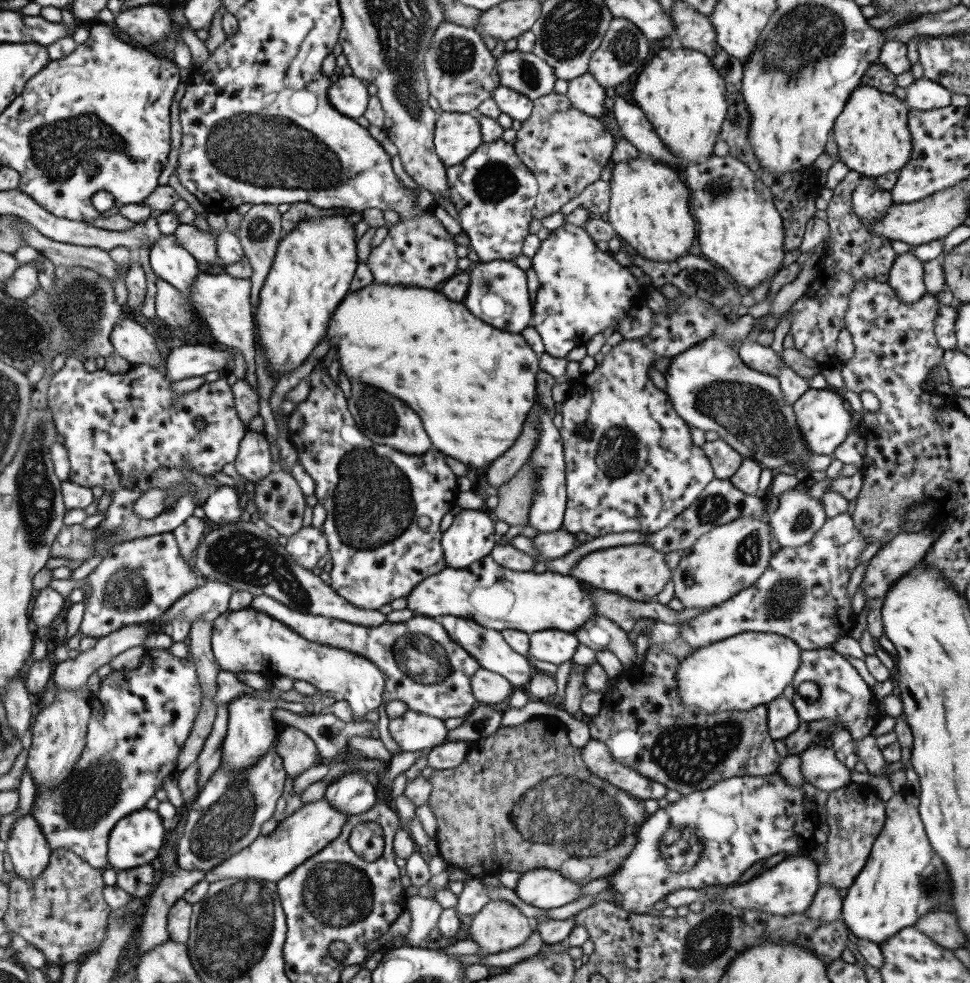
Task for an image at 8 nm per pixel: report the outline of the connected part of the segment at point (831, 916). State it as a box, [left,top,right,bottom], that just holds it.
[803,885,841,924]

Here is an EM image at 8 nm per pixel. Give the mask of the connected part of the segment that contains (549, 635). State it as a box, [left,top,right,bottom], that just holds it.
[528,630,577,664]

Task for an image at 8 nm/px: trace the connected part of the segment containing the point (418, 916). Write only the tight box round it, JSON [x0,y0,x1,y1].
[404,896,442,948]

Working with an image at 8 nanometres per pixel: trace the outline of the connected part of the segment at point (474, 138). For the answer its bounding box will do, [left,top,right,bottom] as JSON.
[432,111,483,167]

